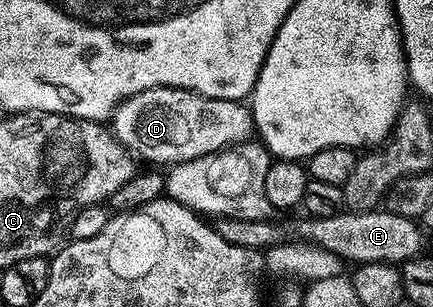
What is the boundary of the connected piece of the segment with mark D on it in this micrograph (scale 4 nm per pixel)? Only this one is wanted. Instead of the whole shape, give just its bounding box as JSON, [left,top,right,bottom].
[111,87,255,165]

